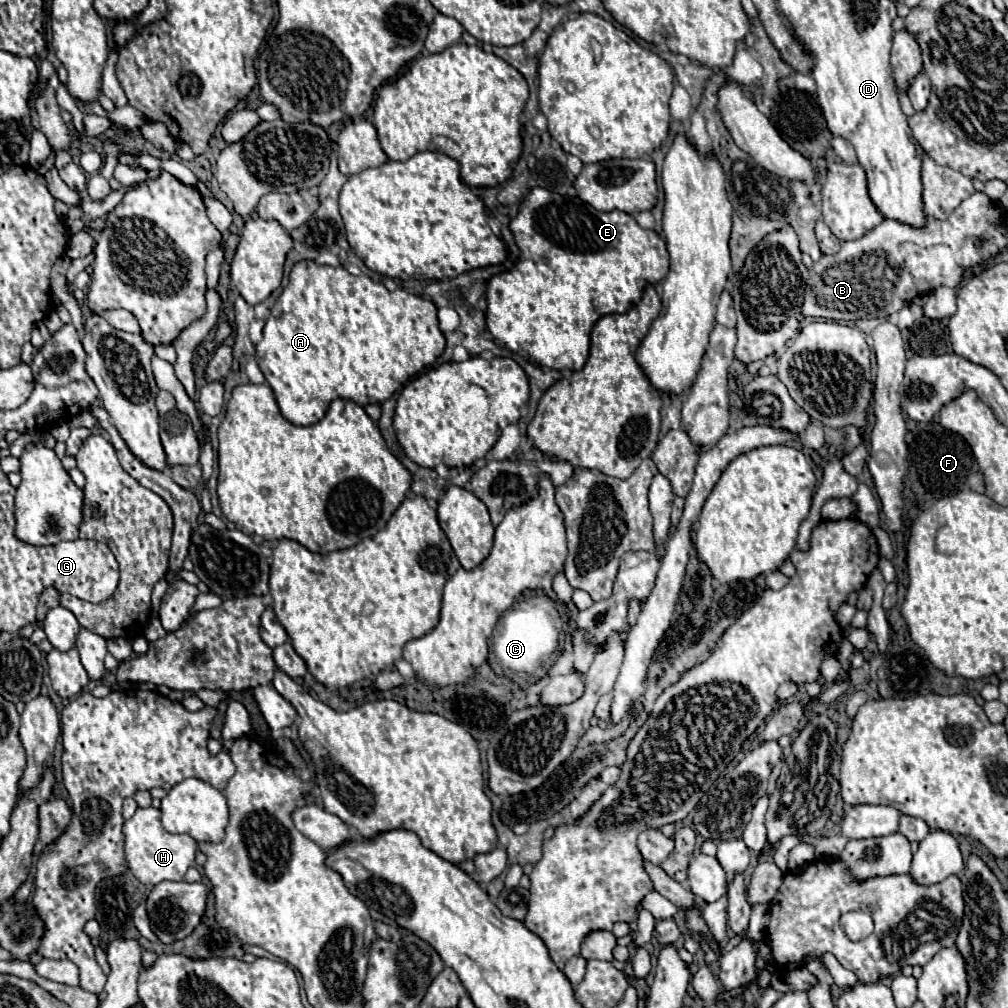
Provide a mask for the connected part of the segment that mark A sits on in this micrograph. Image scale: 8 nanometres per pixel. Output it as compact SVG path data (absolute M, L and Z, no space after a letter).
M297 262L289 284L283 288L263 328L263 340L255 346L255 360L275 392L281 414L299 426L317 424L329 404L337 398L353 400L359 406L383 404L409 378L435 364L445 350L445 336L439 330L437 306L403 288L393 292L369 276L353 276L343 266L319 266L315 262Z

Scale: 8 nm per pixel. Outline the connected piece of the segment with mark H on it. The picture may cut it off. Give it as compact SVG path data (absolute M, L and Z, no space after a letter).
M153 806L139 808L133 814L133 818L129 818L123 824L123 834L125 834L125 858L129 864L129 870L147 888L165 880L179 882L183 880L185 872L195 864L197 842L189 834L167 832L161 824L161 812Z

